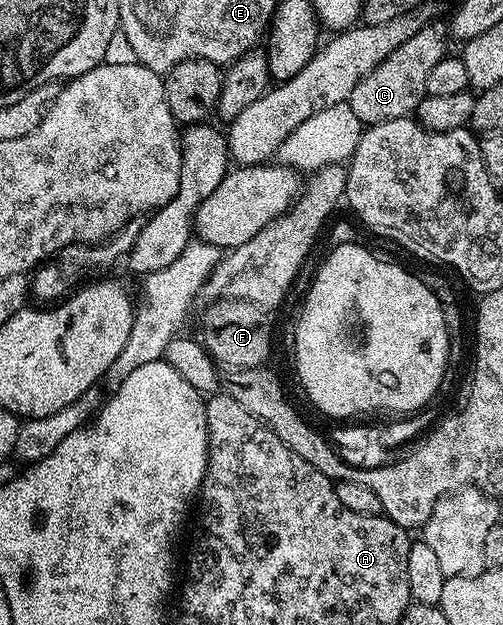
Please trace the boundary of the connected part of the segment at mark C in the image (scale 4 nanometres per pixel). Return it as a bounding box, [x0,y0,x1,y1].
[347,22,447,125]

